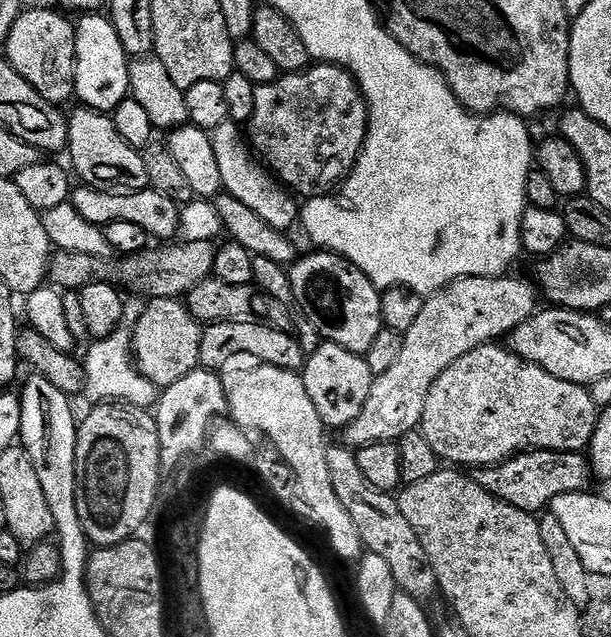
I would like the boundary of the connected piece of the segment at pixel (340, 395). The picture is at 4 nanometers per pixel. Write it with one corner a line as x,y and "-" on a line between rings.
323,341
320,344
312,355
310,352
306,356
303,364
301,374
305,393
309,393
309,401
313,401
324,428
346,429
354,419
361,417
361,409
365,409
365,401
369,401
369,389
375,383
375,376
364,356
336,343

